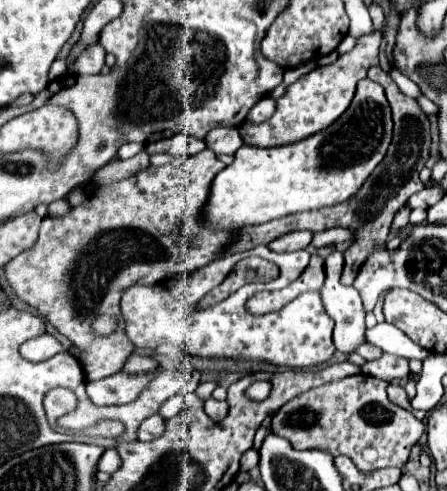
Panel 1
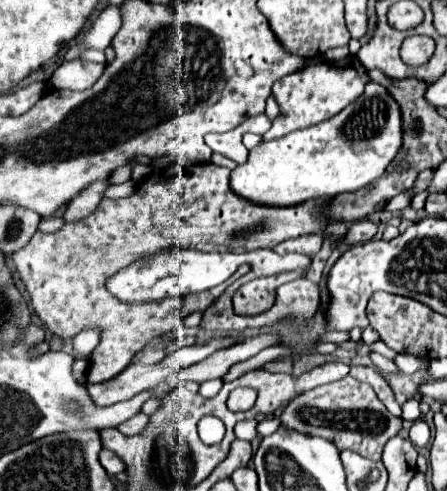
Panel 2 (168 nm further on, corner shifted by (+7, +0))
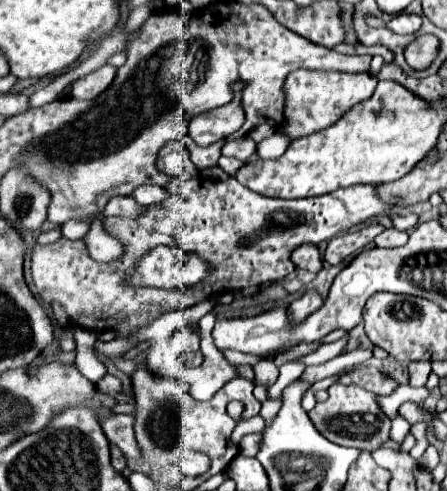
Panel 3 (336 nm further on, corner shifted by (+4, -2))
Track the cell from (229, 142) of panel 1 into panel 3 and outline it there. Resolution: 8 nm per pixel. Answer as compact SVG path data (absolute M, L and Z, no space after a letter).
M250 136L228 140L222 146L222 156L232 156L232 158L238 158L242 162L246 162L248 158L252 158L254 152L256 152L256 142Z

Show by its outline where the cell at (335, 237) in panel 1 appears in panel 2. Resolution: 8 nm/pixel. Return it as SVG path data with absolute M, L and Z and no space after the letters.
M361 220L361 222L355 222L347 234L345 234L345 244L353 246L353 244L359 244L359 242L367 242L371 240L375 234L377 234L377 224L371 222L371 220Z

